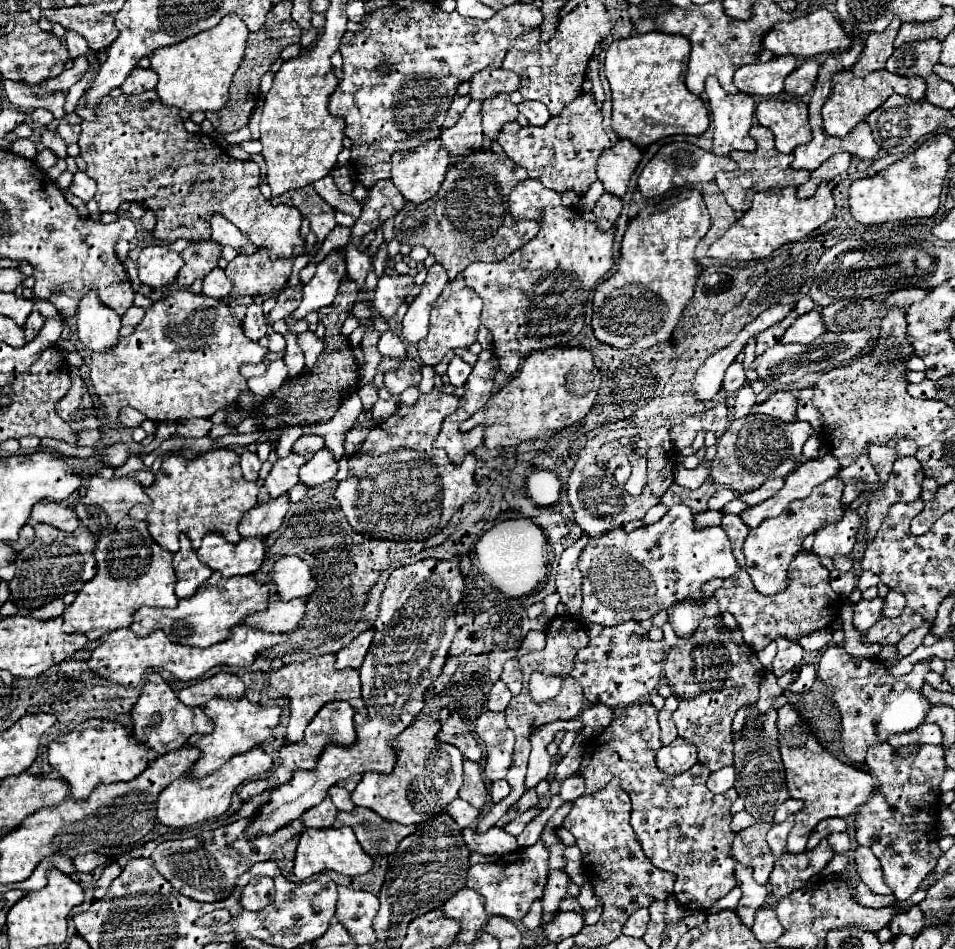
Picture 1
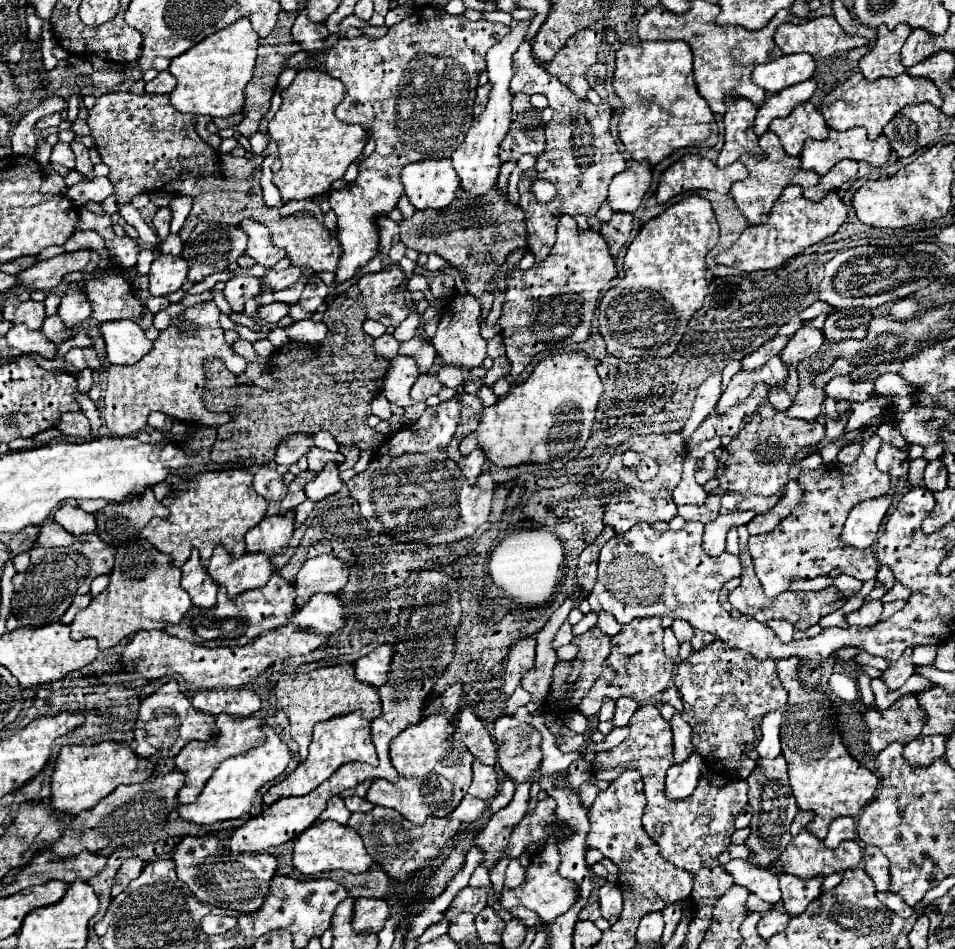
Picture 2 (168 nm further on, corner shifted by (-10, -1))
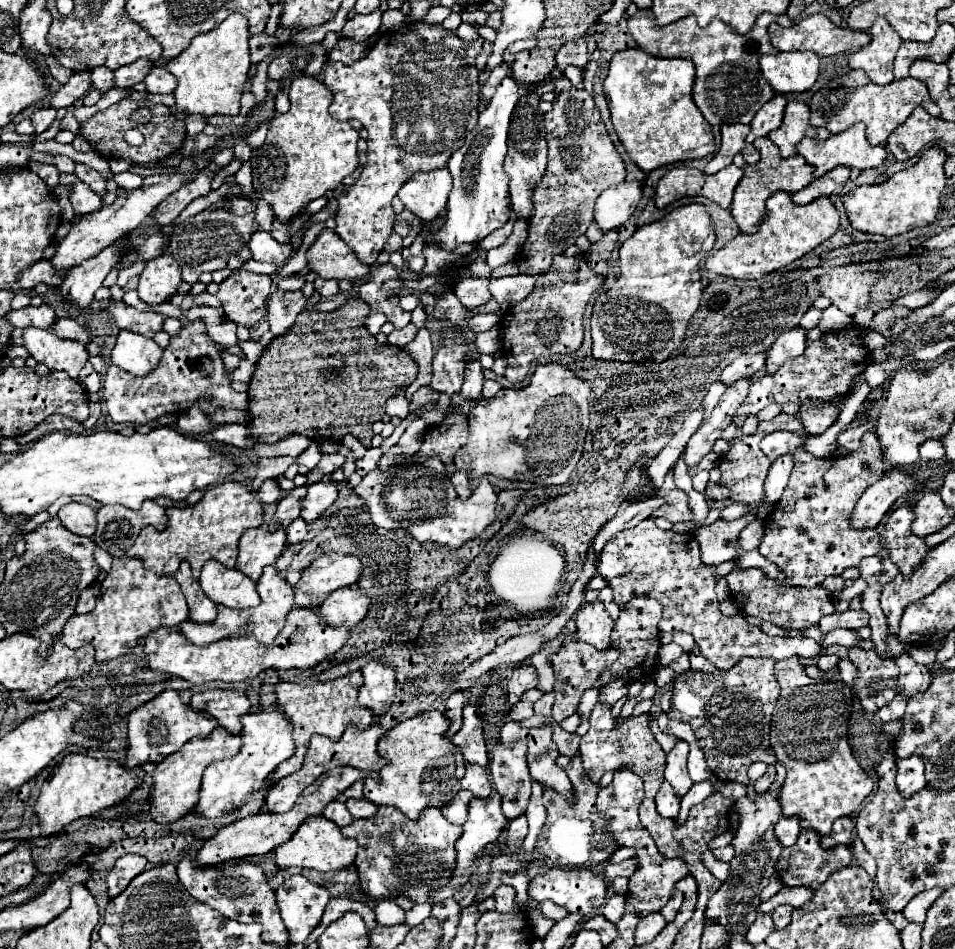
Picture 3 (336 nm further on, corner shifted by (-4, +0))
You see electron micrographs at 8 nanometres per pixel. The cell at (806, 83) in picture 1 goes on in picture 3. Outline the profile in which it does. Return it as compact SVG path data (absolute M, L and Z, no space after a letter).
M776 94L770 102L766 102L758 114L754 116L752 124L750 124L750 134L748 134L748 142L754 142L760 136L768 136L768 132L772 132L774 128L778 128L782 124L782 116L784 116L784 108L786 108L786 98L782 94Z

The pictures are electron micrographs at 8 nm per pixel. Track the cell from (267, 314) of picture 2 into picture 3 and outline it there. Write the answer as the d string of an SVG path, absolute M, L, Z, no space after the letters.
M276 288L268 300L266 320L270 322L270 332L274 336L286 334L288 328L294 324L296 316L304 310L306 296L302 290L280 290Z

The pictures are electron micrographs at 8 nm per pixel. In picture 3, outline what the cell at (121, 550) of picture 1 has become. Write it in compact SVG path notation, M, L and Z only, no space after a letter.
M114 558L112 570L108 572L108 578L100 586L100 596L96 602L96 610L90 614L74 614L62 632L62 642L68 648L82 648L84 644L92 644L96 648L96 662L108 662L122 654L126 654L130 648L134 648L142 638L146 638L156 628L176 628L188 618L188 606L180 592L178 582L172 576L156 576L152 570L146 570L140 560L136 558Z

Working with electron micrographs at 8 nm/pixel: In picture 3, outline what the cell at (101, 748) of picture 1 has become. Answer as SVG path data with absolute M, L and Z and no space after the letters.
M68 754L62 760L62 764L56 768L50 782L42 786L40 796L34 804L34 814L40 820L42 836L60 834L70 822L74 822L78 818L96 816L96 814L100 814L100 810L112 808L112 806L124 802L138 784L136 774L144 776L144 770L142 768L128 770L128 768L120 766L116 760L90 758L84 754Z

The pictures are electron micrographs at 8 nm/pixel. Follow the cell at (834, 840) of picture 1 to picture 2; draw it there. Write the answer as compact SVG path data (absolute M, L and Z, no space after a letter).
M806 829L800 831L788 847L782 851L784 873L810 879L818 875L830 875L834 871L846 871L858 867L862 861L862 849L856 841L840 843L840 851L830 851L820 839Z

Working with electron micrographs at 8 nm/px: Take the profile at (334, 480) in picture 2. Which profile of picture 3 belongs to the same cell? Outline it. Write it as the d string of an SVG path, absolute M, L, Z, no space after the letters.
M328 476L308 486L308 494L302 500L302 514L300 514L302 520L306 520L306 524L316 522L318 518L324 516L324 512L334 504L336 498L338 498L336 484Z

